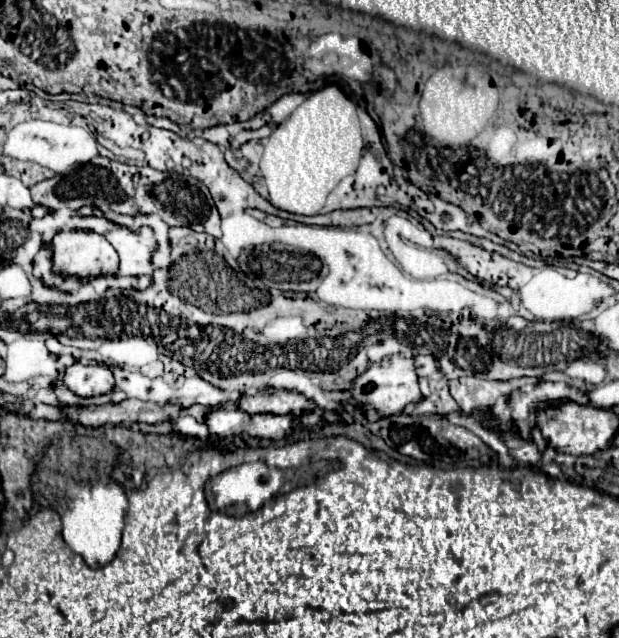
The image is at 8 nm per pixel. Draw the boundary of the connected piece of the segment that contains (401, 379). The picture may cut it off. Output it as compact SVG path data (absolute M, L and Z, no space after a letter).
M388 357L382 363L370 365L360 377L356 377L352 397L364 409L368 421L376 421L378 417L386 417L386 415L394 415L394 413L404 411L404 407L410 401L420 401L422 399L414 359Z

